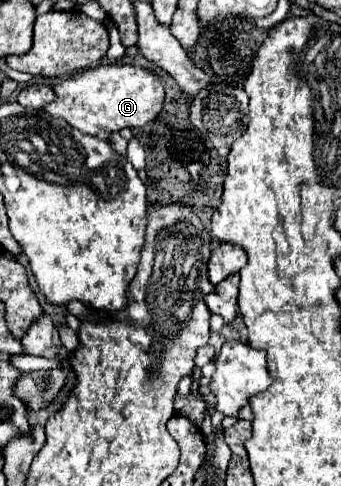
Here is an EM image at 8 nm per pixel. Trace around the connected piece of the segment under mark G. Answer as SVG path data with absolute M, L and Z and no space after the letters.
M103 64L99 68L85 68L85 72L75 72L73 76L55 84L53 92L55 92L55 100L43 108L47 114L51 114L53 118L65 120L69 126L73 126L85 134L93 134L93 136L101 136L101 138L109 136L113 132L119 132L121 128L139 128L139 126L147 124L161 112L163 98L165 98L163 82L157 76L153 76L151 72L147 72L139 66L131 66L131 64Z

